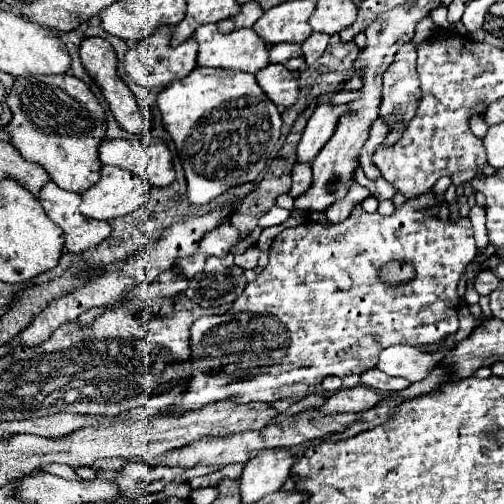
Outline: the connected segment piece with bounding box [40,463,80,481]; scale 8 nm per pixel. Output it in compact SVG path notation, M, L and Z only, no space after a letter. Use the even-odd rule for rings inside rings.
M52 463L42 466L40 470L68 480L80 480L76 475L75 470L68 465Z

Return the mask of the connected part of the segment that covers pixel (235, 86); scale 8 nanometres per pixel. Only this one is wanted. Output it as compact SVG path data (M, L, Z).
M196 67L190 77L174 81L158 95L158 109L162 123L178 147L178 155L188 179L190 203L210 203L224 191L236 185L254 183L276 157L276 143L280 139L282 117L278 107L262 93L256 77L242 71Z

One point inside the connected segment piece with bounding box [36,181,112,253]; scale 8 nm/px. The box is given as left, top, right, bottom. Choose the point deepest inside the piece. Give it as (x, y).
(81, 233)

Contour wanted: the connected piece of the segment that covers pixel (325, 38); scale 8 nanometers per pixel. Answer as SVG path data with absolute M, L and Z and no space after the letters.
M312 33L312 35L302 43L302 51L304 51L306 63L312 65L312 63L328 49L328 43L330 43L330 35L326 35L326 33Z

